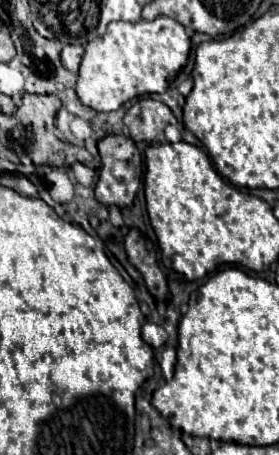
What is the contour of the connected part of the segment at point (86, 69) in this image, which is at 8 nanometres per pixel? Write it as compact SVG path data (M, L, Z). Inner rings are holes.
M158 16L150 22L112 22L102 36L86 44L76 94L80 102L92 110L118 110L138 96L166 92L176 74L186 66L188 54L190 38L186 36L184 26L168 16Z

